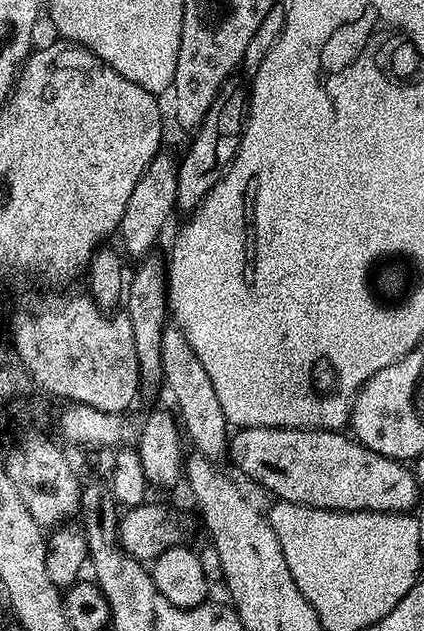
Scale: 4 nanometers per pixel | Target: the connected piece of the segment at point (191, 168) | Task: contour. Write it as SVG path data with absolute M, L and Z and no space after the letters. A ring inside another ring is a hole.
M234 75L228 77L223 83L223 87L215 95L215 99L211 103L211 107L207 111L207 115L197 126L192 134L193 142L189 145L189 150L185 153L185 158L180 158L177 168L177 209L183 211L192 211L200 205L203 198L209 194L215 187L215 183L219 183L223 174L228 170L229 164L233 162L233 158L237 155L237 148L241 146L241 134L245 132L245 123L249 112L249 103L251 100L250 90L240 81L240 76Z

